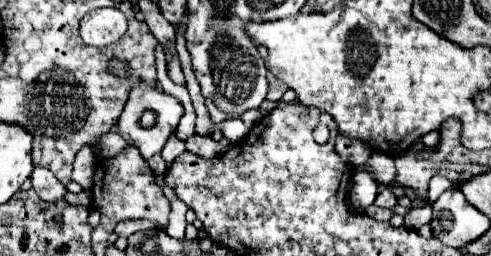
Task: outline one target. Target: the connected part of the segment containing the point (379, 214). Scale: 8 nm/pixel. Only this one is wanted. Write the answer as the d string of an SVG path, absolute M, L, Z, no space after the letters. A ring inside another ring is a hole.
M371 204L371 206L365 210L365 214L367 214L367 216L373 216L375 220L389 220L389 218L391 218L391 214L393 214L393 210Z

